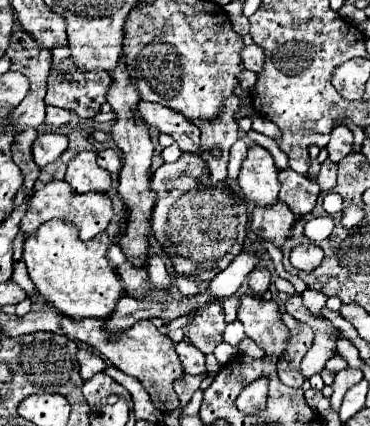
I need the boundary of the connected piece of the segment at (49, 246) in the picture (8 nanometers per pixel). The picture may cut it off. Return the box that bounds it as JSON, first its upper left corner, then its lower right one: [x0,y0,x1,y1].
[24,218,122,320]

